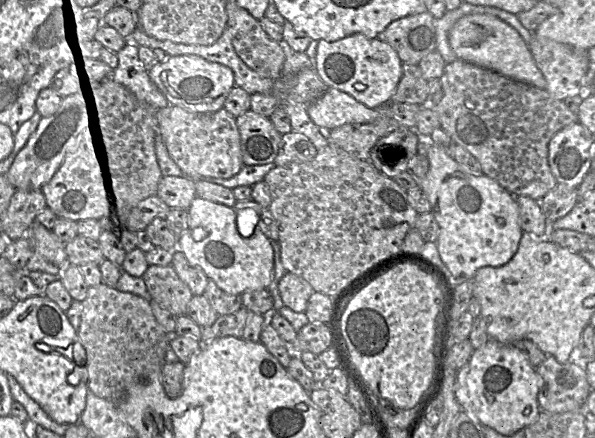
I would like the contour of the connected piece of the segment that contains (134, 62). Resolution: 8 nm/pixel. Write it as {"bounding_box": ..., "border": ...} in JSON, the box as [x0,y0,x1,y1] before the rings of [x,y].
{"bounding_box":[115,42,169,110],"border":[[[128,42],[118,55],[119,64],[115,70],[115,82],[123,84],[138,100],[143,101],[156,110],[169,105],[165,95],[152,81],[149,71],[139,58],[139,46]]]}

